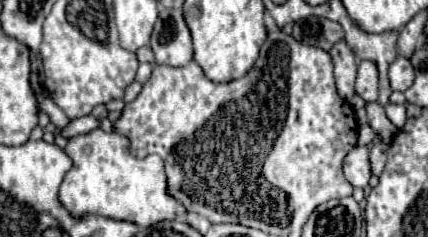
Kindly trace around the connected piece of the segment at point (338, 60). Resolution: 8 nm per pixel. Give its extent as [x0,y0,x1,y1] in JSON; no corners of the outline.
[330,40,358,100]

